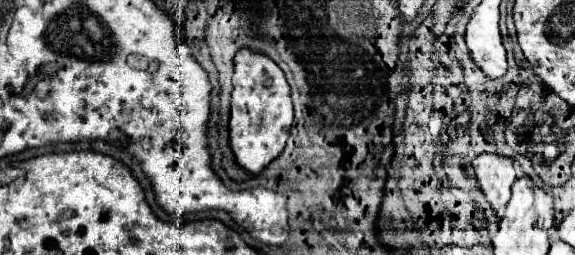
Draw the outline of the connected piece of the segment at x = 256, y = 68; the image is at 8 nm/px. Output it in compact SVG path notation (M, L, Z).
M242 47L234 57L234 91L230 105L230 145L236 155L236 163L252 175L258 175L272 159L276 159L288 137L294 121L294 109L290 99L290 85L284 71L264 53Z

